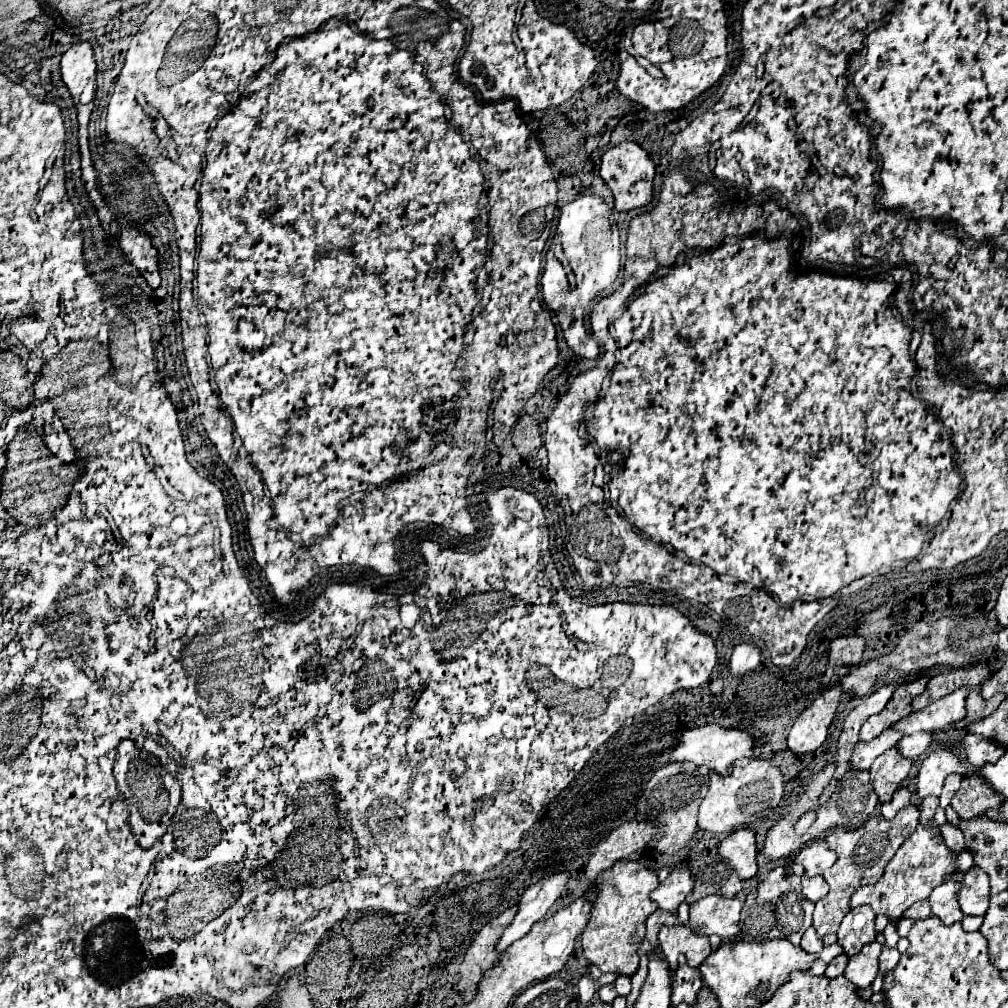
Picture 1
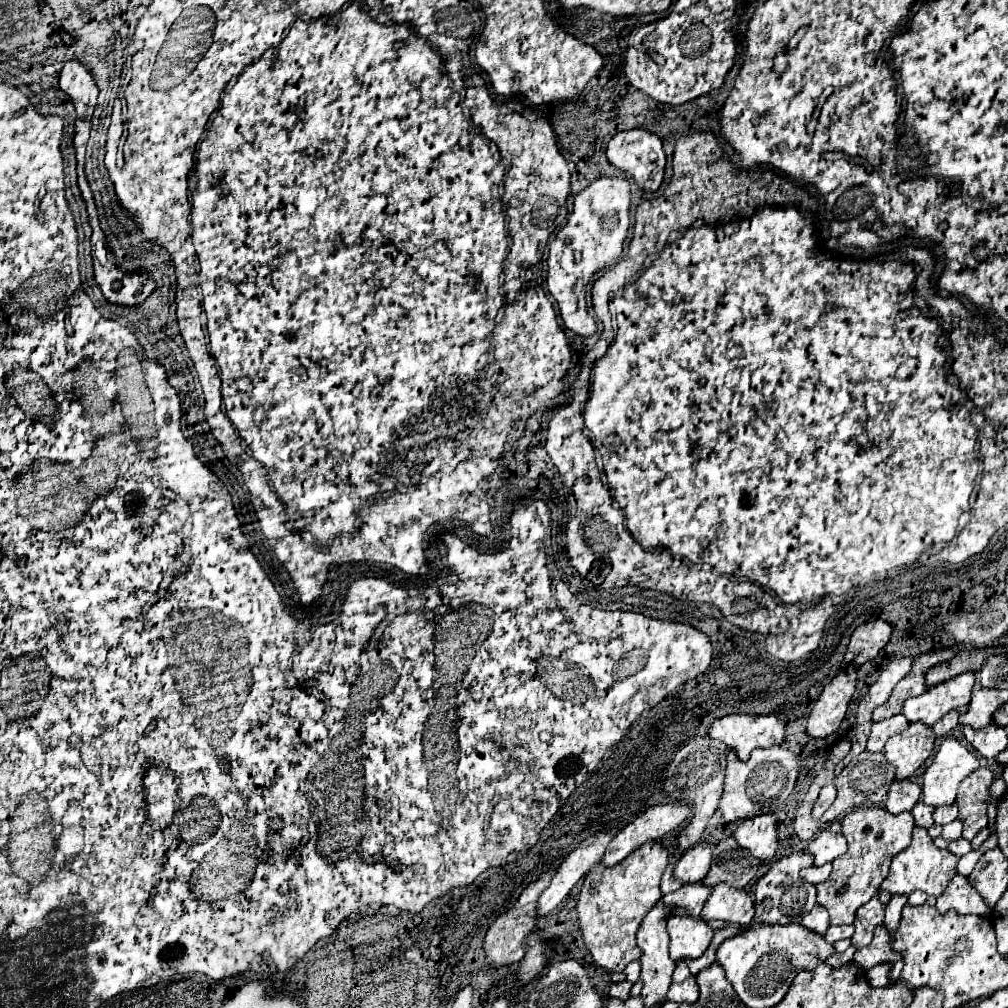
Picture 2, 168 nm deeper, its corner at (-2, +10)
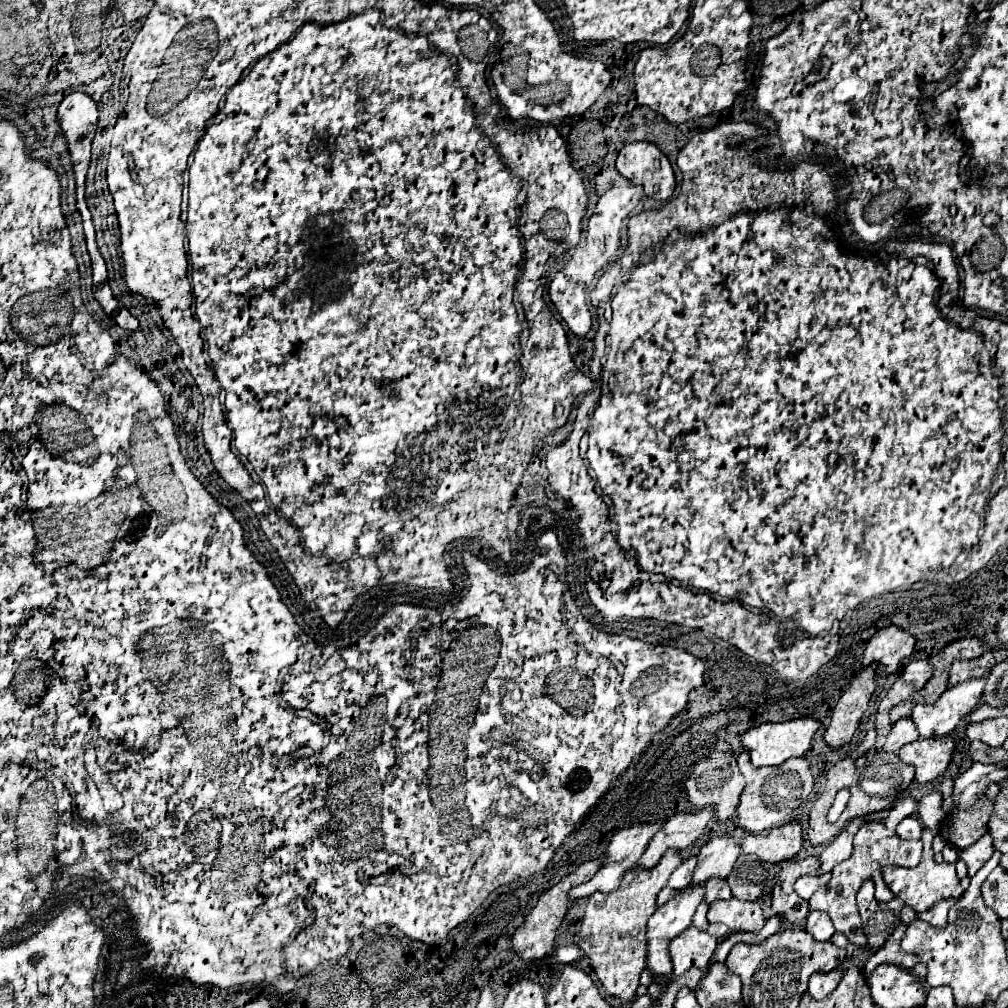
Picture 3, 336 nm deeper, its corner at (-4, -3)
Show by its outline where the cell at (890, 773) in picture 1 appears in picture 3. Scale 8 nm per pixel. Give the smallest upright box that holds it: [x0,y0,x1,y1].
[899,736,955,782]

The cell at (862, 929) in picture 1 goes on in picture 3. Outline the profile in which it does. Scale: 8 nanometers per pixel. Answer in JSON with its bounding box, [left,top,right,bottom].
[857,880,905,950]

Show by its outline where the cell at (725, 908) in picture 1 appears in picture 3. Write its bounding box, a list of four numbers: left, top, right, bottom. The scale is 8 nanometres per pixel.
[707,898,765,932]

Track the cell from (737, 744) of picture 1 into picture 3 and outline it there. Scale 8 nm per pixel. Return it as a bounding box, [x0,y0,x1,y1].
[741,718,821,766]

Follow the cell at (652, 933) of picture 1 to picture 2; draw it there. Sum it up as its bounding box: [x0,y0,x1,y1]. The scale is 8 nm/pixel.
[663,883,711,917]

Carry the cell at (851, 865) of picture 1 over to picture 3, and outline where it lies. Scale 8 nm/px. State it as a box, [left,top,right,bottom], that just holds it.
[809,822,923,946]

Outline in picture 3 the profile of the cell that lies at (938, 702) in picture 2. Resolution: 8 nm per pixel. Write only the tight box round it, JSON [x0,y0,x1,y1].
[913,678,985,738]

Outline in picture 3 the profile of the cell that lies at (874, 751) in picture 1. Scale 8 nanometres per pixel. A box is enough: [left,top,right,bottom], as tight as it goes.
[883,718,919,752]

